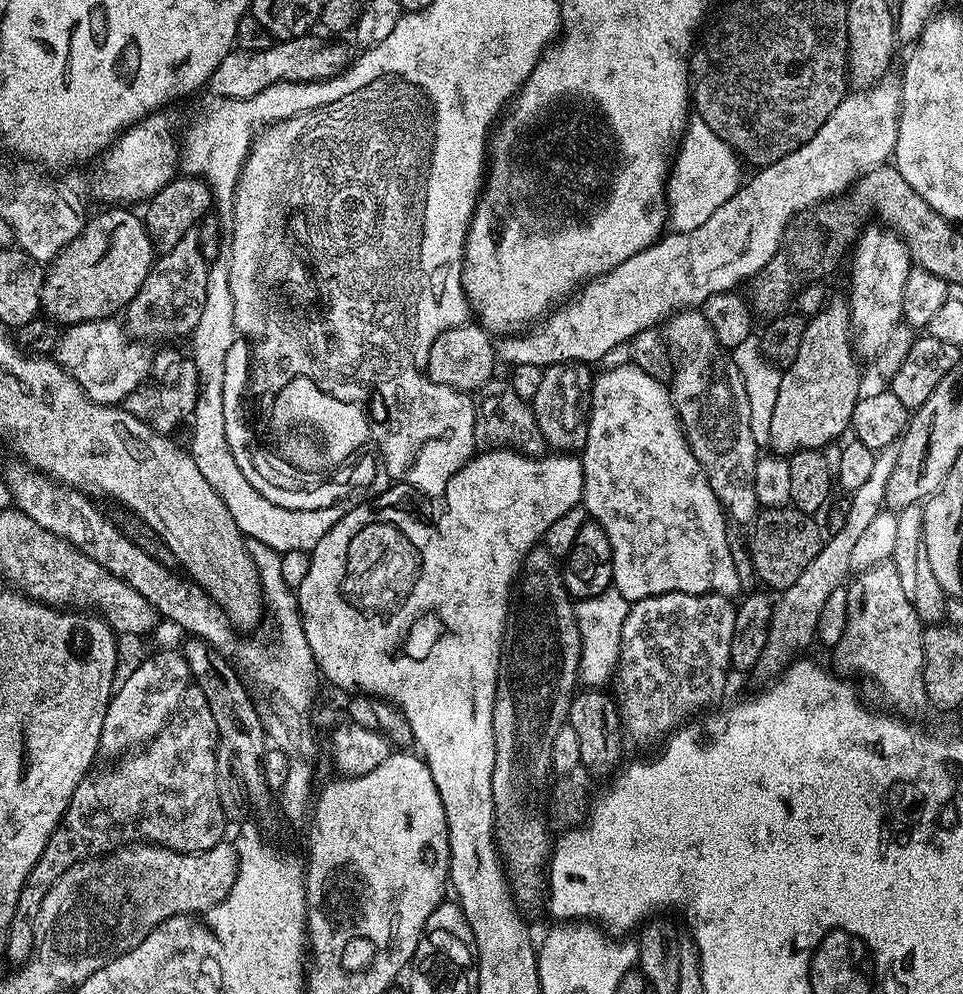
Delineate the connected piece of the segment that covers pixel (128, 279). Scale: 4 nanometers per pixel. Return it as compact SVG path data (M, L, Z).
M124 206L104 211L108 212L100 212L85 223L80 236L47 269L40 306L49 321L67 326L115 317L127 309L152 272L154 249L143 219Z

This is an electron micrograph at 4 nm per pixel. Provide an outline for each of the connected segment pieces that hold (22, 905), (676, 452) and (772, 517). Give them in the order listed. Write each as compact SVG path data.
M189 686L176 711L162 726L159 734L136 751L140 750L141 752L118 761L113 768L108 768L105 772L93 771L84 776L82 782L78 782L60 825L50 834L46 850L42 850L30 874L26 874L22 894L18 894L18 910L14 910L14 922L10 922L8 927L9 961L24 962L31 957L36 947L32 926L38 918L38 910L42 910L42 898L46 898L50 886L54 886L54 882L62 878L62 874L66 874L66 870L70 870L70 866L74 866L77 860L103 856L114 848L133 842L163 844L165 848L175 852L205 852L225 839L226 821L221 803L218 802L215 781L218 737L214 726L214 714L210 714L210 705L206 703L206 694L202 694L200 688Z
M632 362L618 366L610 371L601 371L592 382L592 413L588 416L588 437L582 453L584 466L584 499L582 506L589 517L606 530L606 538L610 538L612 547L612 583L615 591L621 592L630 602L650 598L658 594L681 592L682 594L698 594L735 597L740 592L738 574L734 570L734 558L730 558L730 542L726 542L726 526L729 521L721 508L718 498L708 481L708 475L700 468L690 450L684 431L680 428L680 417L672 405L672 393L658 382L659 379L650 373L644 373Z
M793 506L764 508L756 519L751 521L750 531L746 536L748 553L757 581L761 585L769 584L764 586L783 590L798 582L798 574L802 574L802 570L806 570L806 566L810 566L810 562L814 562L814 558L820 553L822 528L814 521L816 520L811 515L799 512Z

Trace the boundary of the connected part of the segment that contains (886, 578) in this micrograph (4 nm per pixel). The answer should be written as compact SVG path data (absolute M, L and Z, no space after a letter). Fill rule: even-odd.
M892 559L857 571L847 585L846 634L834 649L843 671L857 672L868 688L892 710L924 704L924 655L922 623L915 606L902 590Z

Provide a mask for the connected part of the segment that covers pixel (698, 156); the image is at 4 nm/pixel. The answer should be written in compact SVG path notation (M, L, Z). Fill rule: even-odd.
M698 118L687 121L680 142L680 153L666 176L666 220L672 232L689 232L702 226L722 202L730 202L742 183L742 164L732 148Z

